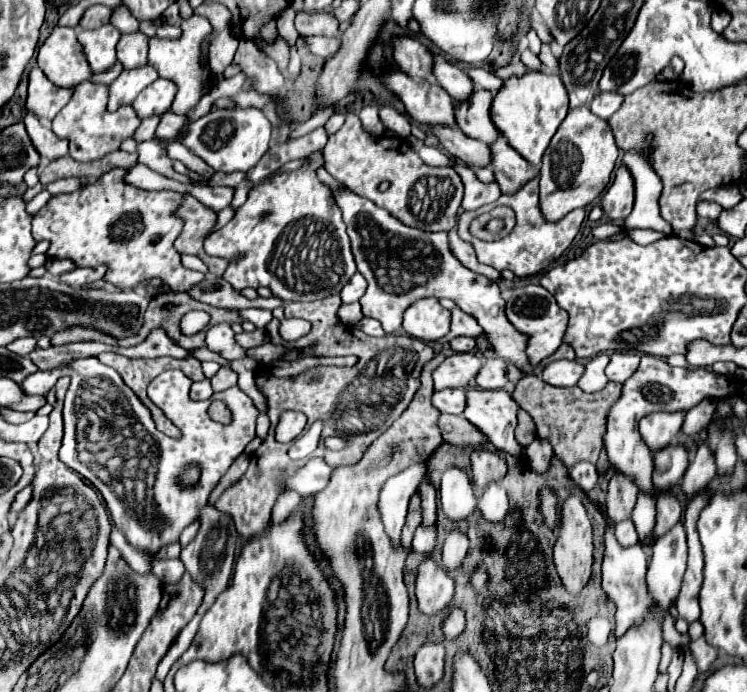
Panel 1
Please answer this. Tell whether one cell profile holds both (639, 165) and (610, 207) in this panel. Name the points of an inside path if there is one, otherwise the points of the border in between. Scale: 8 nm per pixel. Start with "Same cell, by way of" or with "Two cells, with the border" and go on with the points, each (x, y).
Two cells, with the border (620, 224), (625, 218), (628, 218), (631, 215), (634, 206), (634, 180), (631, 173), (629, 172), (629, 169), (625, 165), (623, 165)

